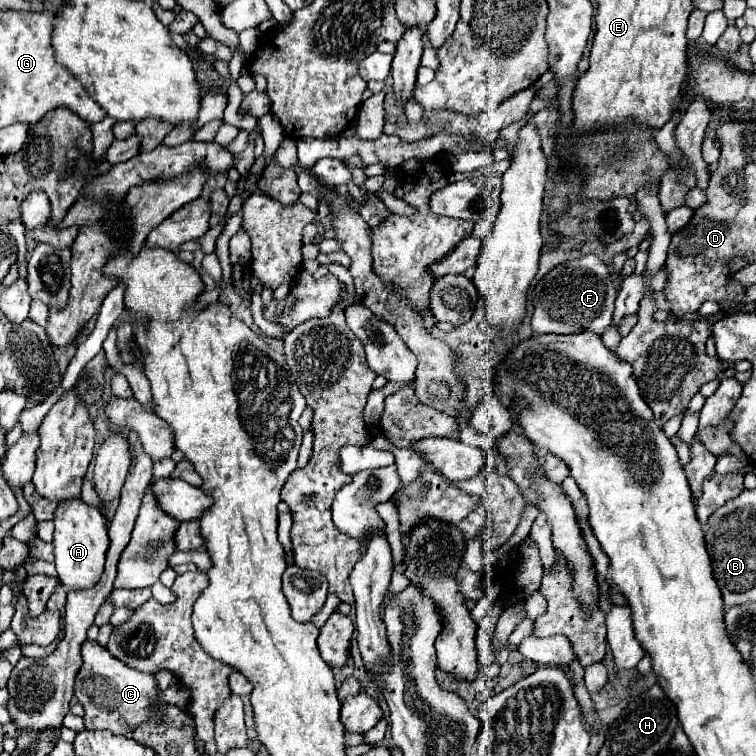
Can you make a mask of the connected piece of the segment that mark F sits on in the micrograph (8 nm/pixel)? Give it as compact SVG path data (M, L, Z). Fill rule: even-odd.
M594 253L582 255L568 263L554 267L548 275L536 283L532 293L534 315L532 315L532 331L542 333L558 333L572 335L582 331L592 331L602 335L612 325L612 311L618 289L612 281L610 267Z

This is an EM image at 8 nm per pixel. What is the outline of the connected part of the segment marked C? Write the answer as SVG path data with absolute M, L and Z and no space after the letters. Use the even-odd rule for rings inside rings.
M86 639L82 643L82 665L80 665L78 675L76 675L74 695L86 709L86 715L84 715L84 727L86 729L108 729L108 731L112 731L116 735L126 735L128 731L132 731L136 725L140 725L142 721L146 721L150 717L150 707L158 705L158 703L152 703L156 693L158 693L158 685L156 685L154 675L136 671L136 669L128 667L126 663L114 659L108 653L106 647L98 645L98 641L88 641Z

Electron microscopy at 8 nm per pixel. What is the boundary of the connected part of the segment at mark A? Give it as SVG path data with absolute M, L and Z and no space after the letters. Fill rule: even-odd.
M66 499L58 505L54 515L54 557L56 557L56 569L58 577L62 577L62 583L68 589L88 589L94 585L94 581L100 579L104 569L104 557L108 549L108 531L106 523L102 519L102 513L90 505L86 505L82 499Z

